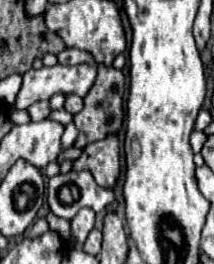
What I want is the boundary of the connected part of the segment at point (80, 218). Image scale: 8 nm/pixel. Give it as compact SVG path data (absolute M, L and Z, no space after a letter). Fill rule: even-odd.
M85 207L81 209L73 219L71 219L71 231L73 231L73 241L75 241L75 247L81 247L83 241L87 239L89 231L93 229L95 225L95 211Z

